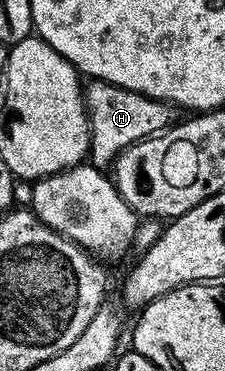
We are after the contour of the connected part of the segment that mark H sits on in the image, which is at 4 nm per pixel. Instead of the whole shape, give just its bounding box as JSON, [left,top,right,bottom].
[84,79,173,170]

